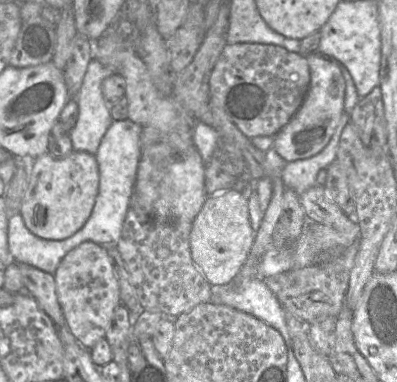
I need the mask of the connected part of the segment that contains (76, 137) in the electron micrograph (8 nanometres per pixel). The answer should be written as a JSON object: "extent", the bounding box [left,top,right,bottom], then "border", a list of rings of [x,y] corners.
{"extent":[70,59,115,154],"border":[[[97,59],[87,67],[80,91],[76,95],[78,118],[70,138],[74,151],[95,154],[102,138],[112,124],[110,106],[102,94],[102,82],[115,71],[108,71]]]}

